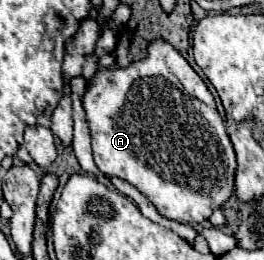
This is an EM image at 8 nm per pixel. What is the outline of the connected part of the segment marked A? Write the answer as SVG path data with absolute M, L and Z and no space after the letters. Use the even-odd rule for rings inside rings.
M157 39L151 41L149 49L147 49L147 59L143 61L135 61L129 67L121 69L121 67L111 67L111 69L99 69L93 79L87 83L85 95L83 95L83 107L87 111L87 123L91 129L91 137L93 137L93 159L95 165L99 167L99 171L105 177L119 177L127 183L131 183L133 187L137 187L159 211L161 217L171 219L171 221L179 221L179 223L187 223L187 225L199 225L201 221L209 219L209 215L221 207L221 203L227 201L227 197L233 193L233 177L235 177L235 151L233 145L229 141L229 135L225 131L223 119L215 107L215 99L211 95L211 91L207 89L207 85L203 83L203 79L193 71L193 67L179 55L177 49L173 49L169 43Z

